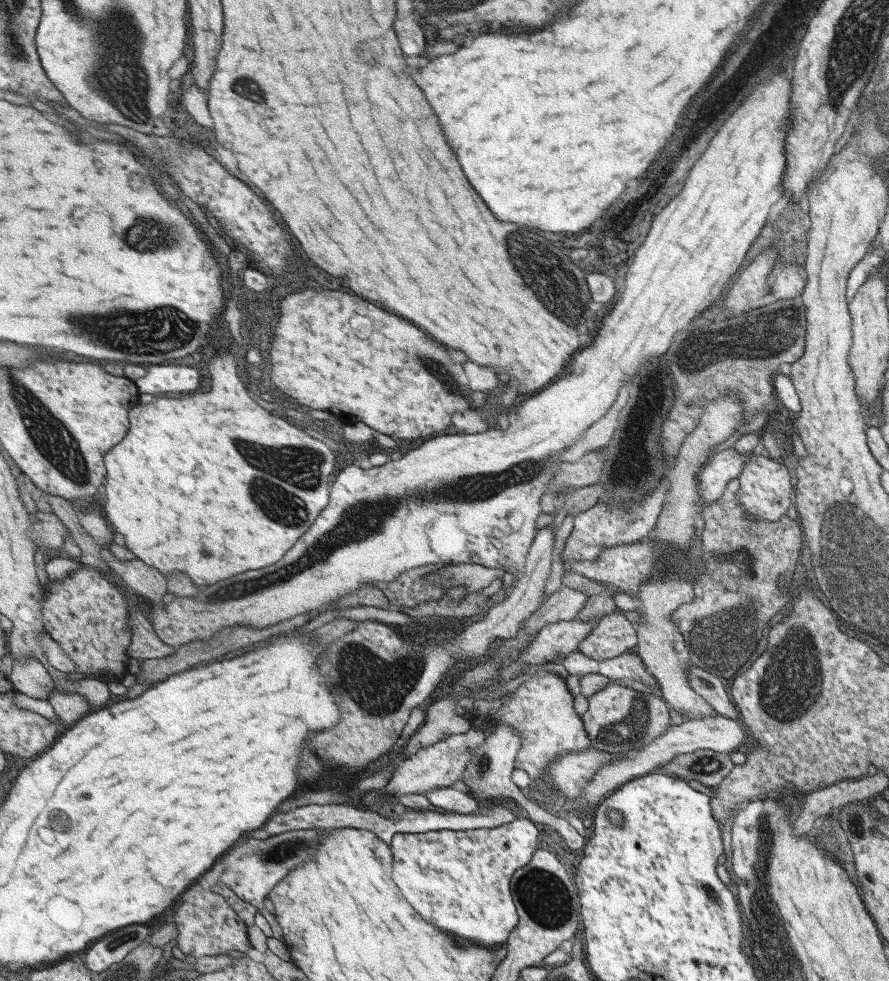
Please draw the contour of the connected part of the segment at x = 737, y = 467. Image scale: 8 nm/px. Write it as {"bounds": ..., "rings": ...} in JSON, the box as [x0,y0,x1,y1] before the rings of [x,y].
{"bounds":[699,447,749,506],"rings":[[[732,447],[713,453],[699,472],[700,506],[707,505],[727,495],[725,486],[732,478],[738,478],[749,453],[737,453]]]}

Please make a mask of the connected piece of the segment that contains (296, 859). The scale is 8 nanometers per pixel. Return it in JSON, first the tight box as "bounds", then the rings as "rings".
{"bounds":[219,829,325,940],"rings":[[[309,829],[287,831],[277,834],[277,836],[271,836],[267,840],[247,838],[247,840],[239,840],[237,848],[233,848],[233,852],[229,852],[229,856],[225,856],[225,860],[221,860],[221,864],[227,870],[221,873],[219,880],[230,888],[239,899],[255,907],[257,912],[266,919],[272,932],[270,937],[284,940],[283,928],[276,921],[277,916],[265,909],[263,900],[269,897],[271,889],[275,888],[275,885],[289,875],[289,872],[293,871],[295,867],[313,859],[323,835],[325,832],[321,829]]]}

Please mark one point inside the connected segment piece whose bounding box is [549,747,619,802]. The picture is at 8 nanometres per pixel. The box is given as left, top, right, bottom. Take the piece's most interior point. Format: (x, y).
(569, 774)

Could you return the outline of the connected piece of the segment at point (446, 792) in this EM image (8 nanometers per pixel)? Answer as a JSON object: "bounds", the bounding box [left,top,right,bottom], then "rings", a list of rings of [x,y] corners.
{"bounds":[424,786,480,814],"rings":[[[451,786],[437,787],[427,791],[424,795],[439,810],[453,811],[459,814],[480,813],[474,796],[459,792]]]}

